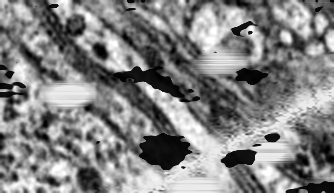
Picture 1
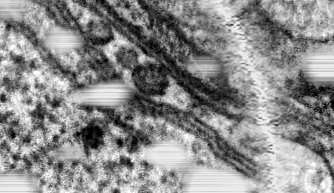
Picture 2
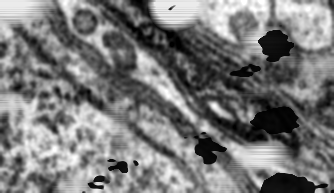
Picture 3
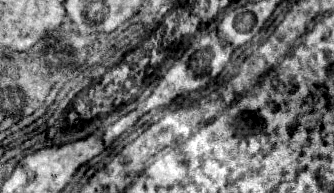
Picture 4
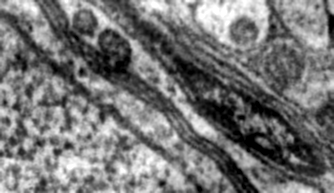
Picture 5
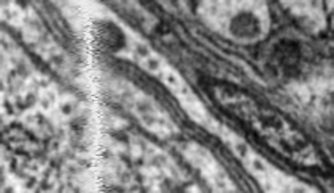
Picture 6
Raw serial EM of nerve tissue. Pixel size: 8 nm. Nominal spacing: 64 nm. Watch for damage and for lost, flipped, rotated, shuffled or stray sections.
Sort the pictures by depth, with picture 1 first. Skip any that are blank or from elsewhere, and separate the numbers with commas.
1, 6, 5, 3, 4, 2

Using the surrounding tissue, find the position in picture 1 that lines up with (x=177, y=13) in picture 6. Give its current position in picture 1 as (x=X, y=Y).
(x=168, y=28)

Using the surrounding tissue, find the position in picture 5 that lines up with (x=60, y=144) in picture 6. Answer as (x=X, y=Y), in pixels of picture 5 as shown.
(x=59, y=134)

